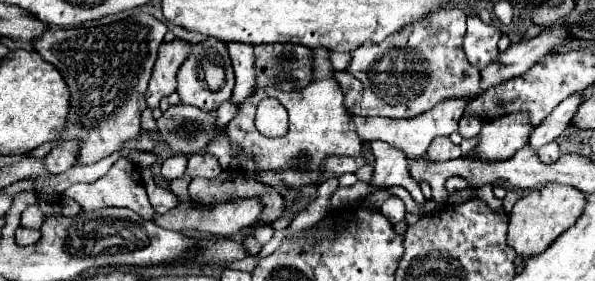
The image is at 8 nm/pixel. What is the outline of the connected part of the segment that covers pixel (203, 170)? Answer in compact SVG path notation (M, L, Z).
M196 153L196 155L190 155L186 173L190 177L208 177L208 179L212 179L212 177L220 175L220 165L218 165L218 159L214 155Z

